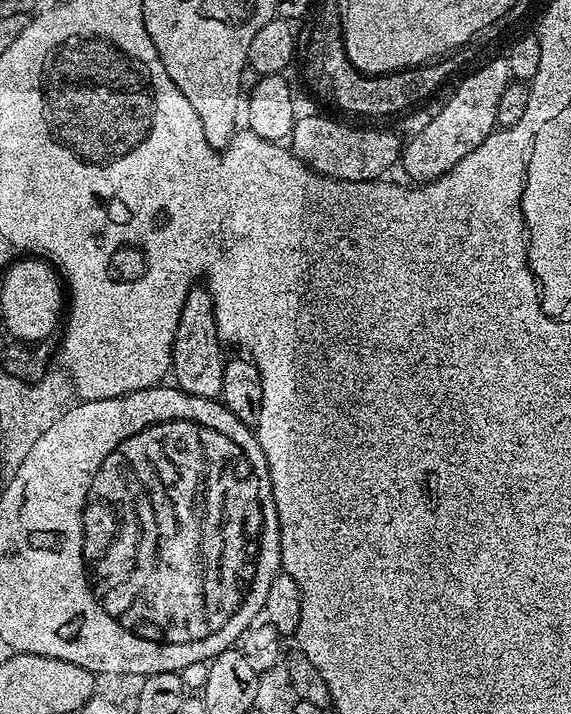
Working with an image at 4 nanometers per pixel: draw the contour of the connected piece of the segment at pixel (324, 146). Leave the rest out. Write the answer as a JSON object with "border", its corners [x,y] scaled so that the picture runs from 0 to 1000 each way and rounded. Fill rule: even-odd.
{"border":[[[520,161],[518,174],[508,192],[511,213],[538,235],[560,241],[566,246],[634,255],[667,251],[687,234],[704,224],[704,196],[687,185],[665,179],[615,179],[595,168],[574,162]]]}

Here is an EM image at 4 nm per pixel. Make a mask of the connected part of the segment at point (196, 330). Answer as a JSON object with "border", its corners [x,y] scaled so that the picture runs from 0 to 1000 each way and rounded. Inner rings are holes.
{"border":[[[340,401],[326,412],[326,423],[319,429],[312,462],[301,480],[301,513],[298,527],[306,542],[326,552],[340,552],[347,557],[380,559],[391,546],[391,518],[396,506],[389,478],[378,461],[375,423],[366,405]]]}

